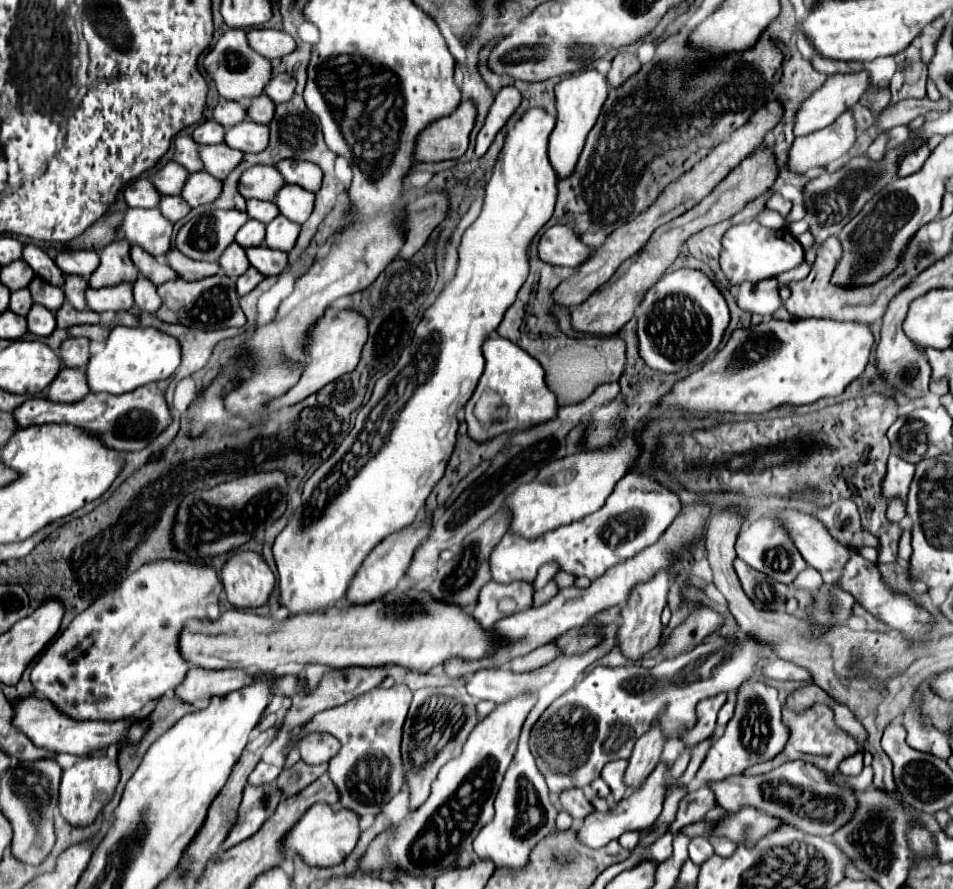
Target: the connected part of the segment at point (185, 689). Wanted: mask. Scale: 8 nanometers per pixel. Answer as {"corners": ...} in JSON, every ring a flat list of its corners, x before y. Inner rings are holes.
{"corners":[[191,668,183,682,175,688,179,700,187,704,209,702,213,696,225,696,237,688,243,688,251,682,251,676,241,670,205,670]]}

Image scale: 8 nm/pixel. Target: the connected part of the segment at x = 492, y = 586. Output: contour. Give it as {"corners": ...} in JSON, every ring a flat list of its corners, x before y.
{"corners":[[489,582,481,588,479,600,471,616,485,628,491,628,497,620,529,608,533,602,533,586,527,582,497,584]]}

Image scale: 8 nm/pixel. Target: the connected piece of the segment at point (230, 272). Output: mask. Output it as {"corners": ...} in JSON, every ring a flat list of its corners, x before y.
{"corners":[[237,242,229,244,229,248,225,248,225,252,221,254,221,258,217,260,221,270,229,276,229,278,239,278,241,274,247,272,249,268,249,260,245,256,245,248,241,248]]}

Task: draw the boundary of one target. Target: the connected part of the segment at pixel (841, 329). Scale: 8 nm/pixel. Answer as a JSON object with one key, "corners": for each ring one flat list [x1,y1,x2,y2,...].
{"corners":[[805,318,805,320,769,320,749,330,735,330,725,348,721,348,711,360,703,364,701,370,679,380,663,398,665,406,685,408,695,418,703,418,707,412,735,412,735,414,763,414,781,404,811,404,825,396,839,396,847,384,859,378,867,364,871,350,875,346,875,336,869,324,855,320,835,320,835,318]]}

